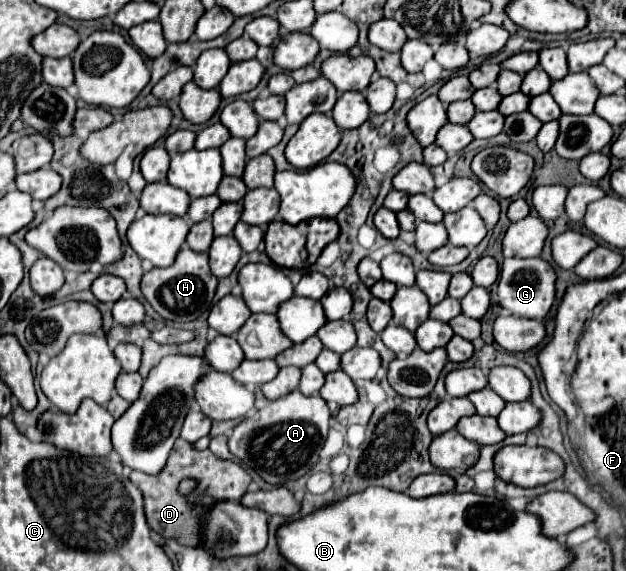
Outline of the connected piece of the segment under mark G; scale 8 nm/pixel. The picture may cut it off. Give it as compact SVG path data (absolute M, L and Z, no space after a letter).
M505 258L501 266L501 274L499 274L497 294L499 294L499 304L502 309L497 318L517 316L517 318L543 320L555 302L555 280L557 280L555 270L543 258L529 258L529 260Z

